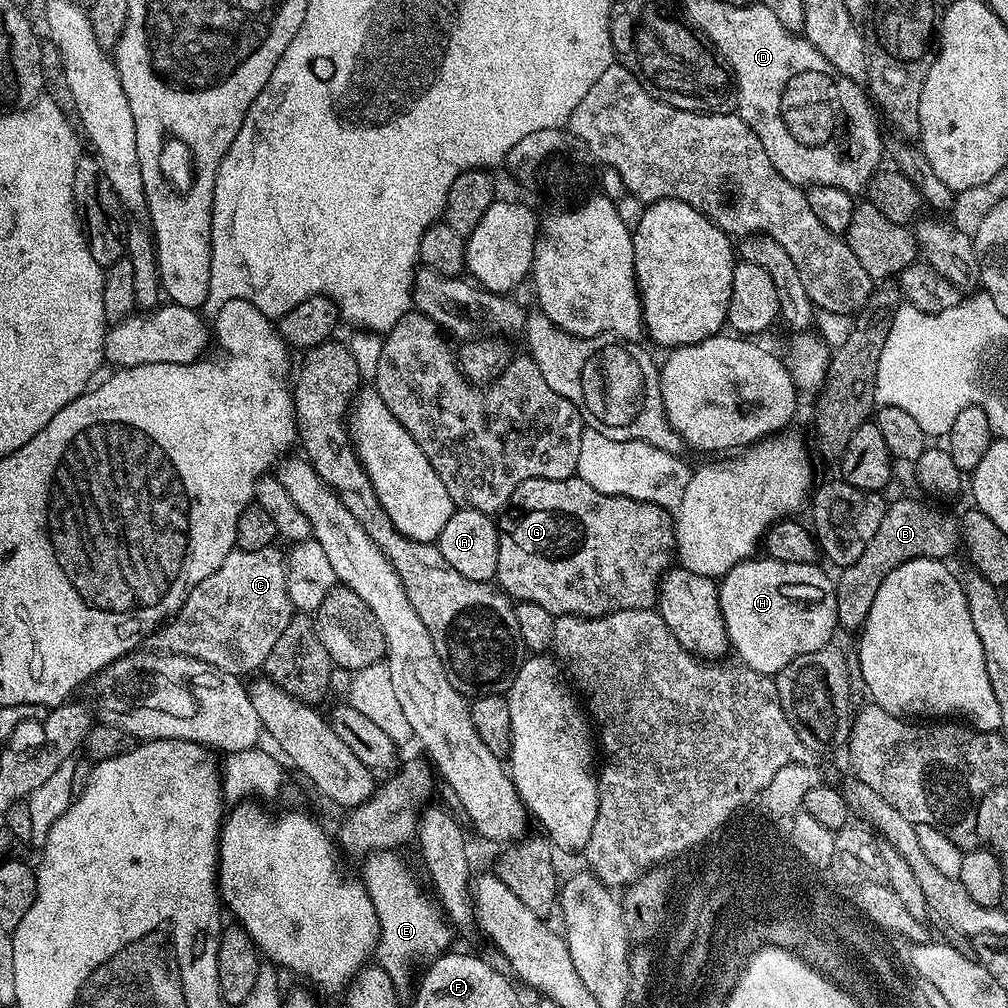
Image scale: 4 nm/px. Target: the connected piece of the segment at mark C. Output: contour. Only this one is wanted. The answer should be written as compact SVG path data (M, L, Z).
M273 546L253 552L233 550L224 559L222 566L214 570L214 574L202 578L202 582L198 582L198 586L190 590L176 615L163 625L159 633L159 636L161 635L159 647L165 653L189 656L241 678L247 677L247 672L252 672L255 668L256 671L263 669L270 650L274 650L274 642L278 642L282 630L286 630L286 622L290 622L294 615L288 593L286 556L278 549L279 547Z

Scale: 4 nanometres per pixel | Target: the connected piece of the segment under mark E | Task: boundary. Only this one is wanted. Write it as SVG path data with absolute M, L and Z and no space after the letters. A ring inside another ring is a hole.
M378 852L375 853L375 860L376 869L372 872L372 881L369 879L366 884L380 923L380 942L376 946L374 956L386 974L395 982L400 982L407 974L411 960L416 960L419 956L435 958L449 951L451 944L448 943L452 938L448 934L449 925L441 909L433 903L430 896L428 901L427 894L412 877L411 870L396 854Z

